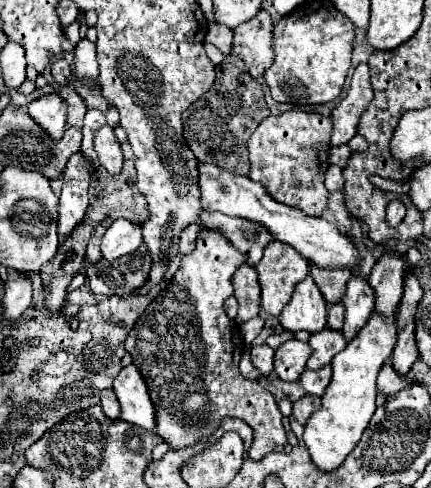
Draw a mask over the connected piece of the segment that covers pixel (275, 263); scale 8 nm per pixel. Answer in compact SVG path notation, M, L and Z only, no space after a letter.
M271 242L261 262L255 266L261 284L261 306L271 316L279 316L293 296L295 286L309 274L309 262L283 242Z

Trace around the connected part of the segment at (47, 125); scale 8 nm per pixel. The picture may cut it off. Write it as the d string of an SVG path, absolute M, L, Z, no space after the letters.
M49 94L29 104L29 116L53 138L61 140L67 126L67 104L57 96Z

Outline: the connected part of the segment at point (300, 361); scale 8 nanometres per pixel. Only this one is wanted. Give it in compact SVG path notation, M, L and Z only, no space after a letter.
M287 340L275 352L275 372L281 380L295 382L303 372L311 354L311 346L299 340Z

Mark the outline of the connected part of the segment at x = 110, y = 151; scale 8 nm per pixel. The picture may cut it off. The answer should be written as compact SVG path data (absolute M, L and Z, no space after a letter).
M103 126L95 134L95 152L99 154L99 164L107 168L109 174L121 174L123 170L123 152L117 136L111 126Z

